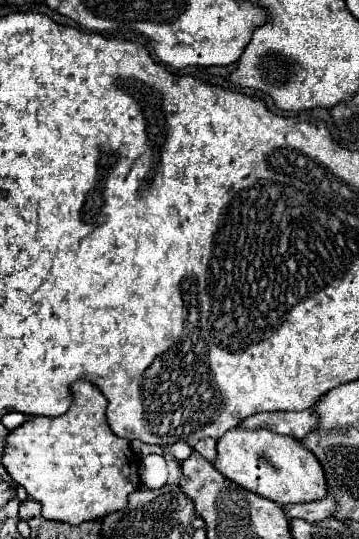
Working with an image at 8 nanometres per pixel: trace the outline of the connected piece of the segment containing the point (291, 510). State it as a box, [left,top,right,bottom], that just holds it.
[285,495,337,523]

